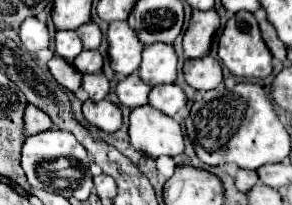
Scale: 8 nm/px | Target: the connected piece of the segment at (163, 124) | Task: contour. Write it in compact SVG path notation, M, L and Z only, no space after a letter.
M151 105L133 109L129 119L129 141L143 155L157 159L161 155L175 157L183 153L183 133L175 119Z

